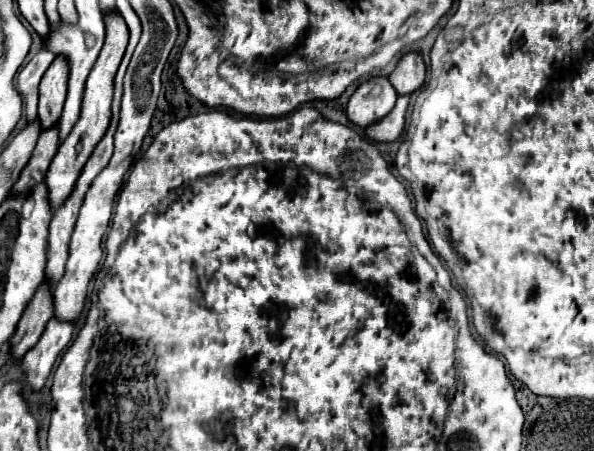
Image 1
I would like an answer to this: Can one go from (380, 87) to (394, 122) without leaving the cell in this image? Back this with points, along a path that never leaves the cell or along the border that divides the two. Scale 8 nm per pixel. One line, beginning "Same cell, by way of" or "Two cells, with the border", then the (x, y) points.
Two cells, with the border (365, 129), (371, 123), (378, 122), (387, 113), (390, 113), (399, 95)

